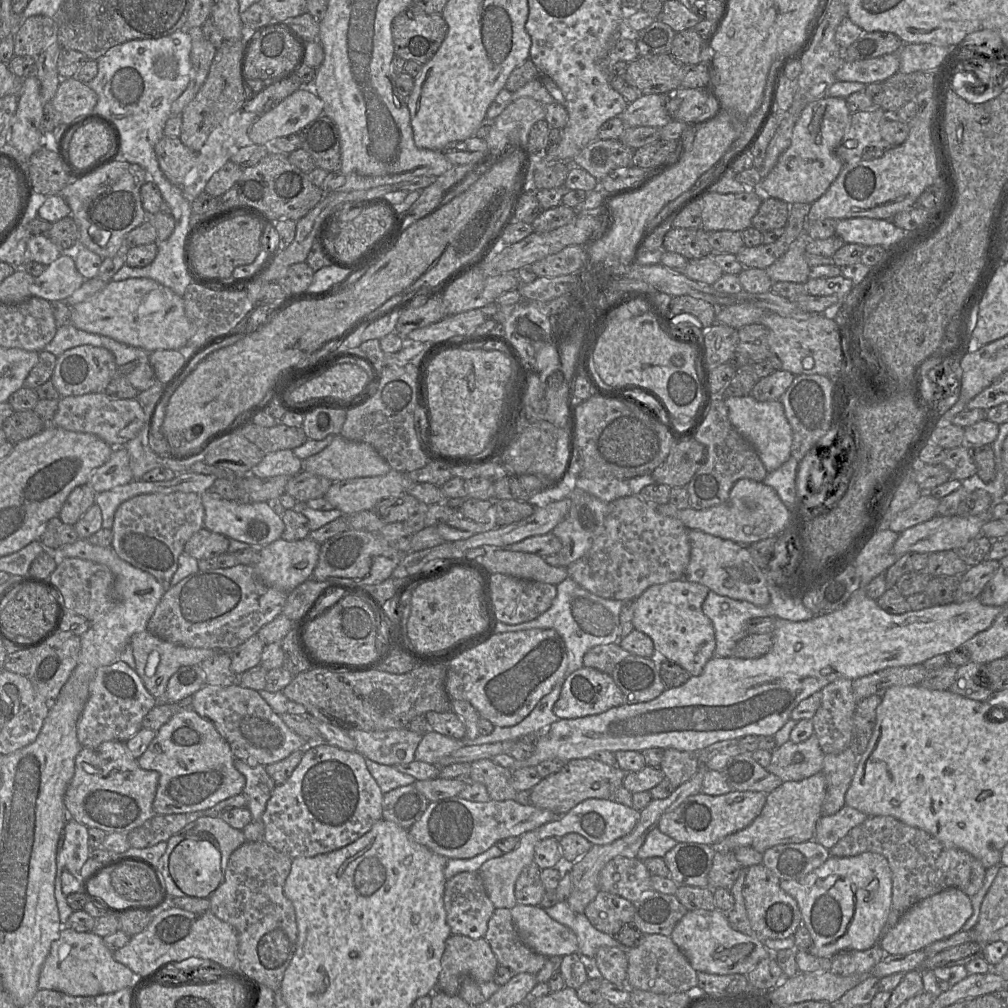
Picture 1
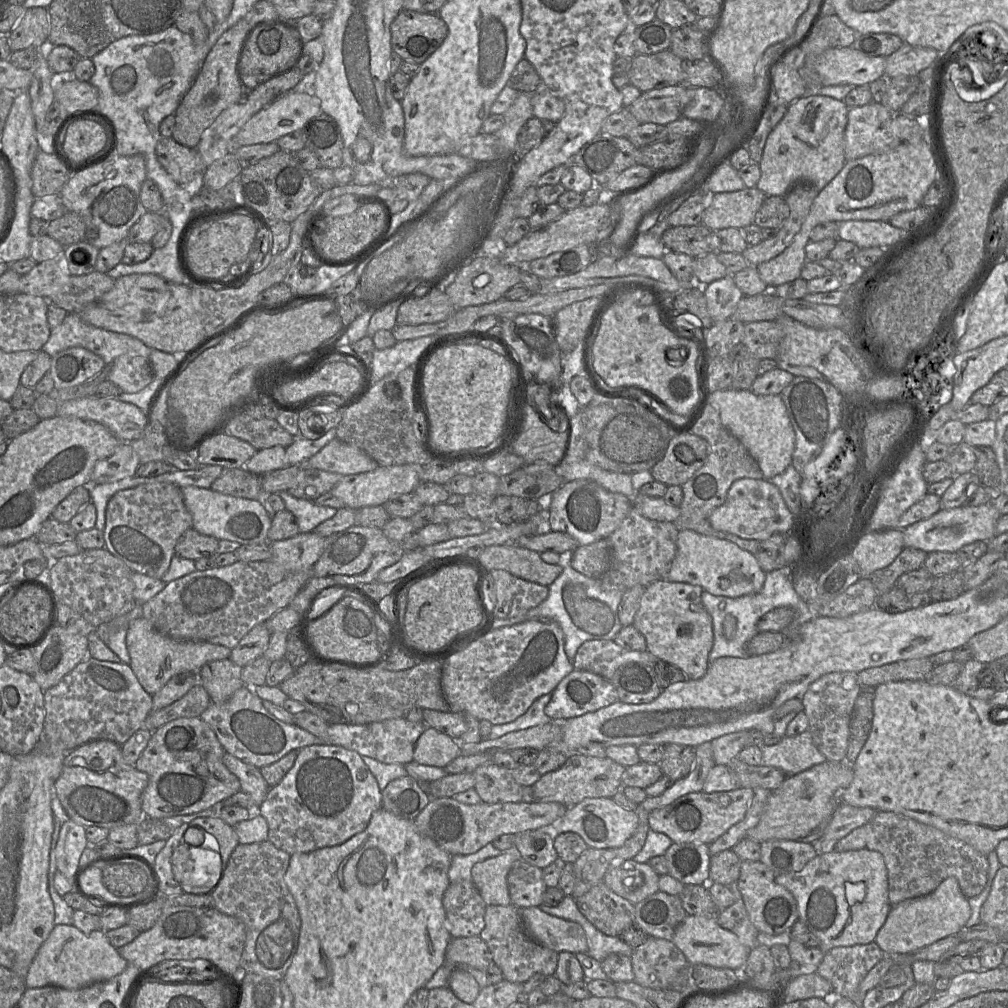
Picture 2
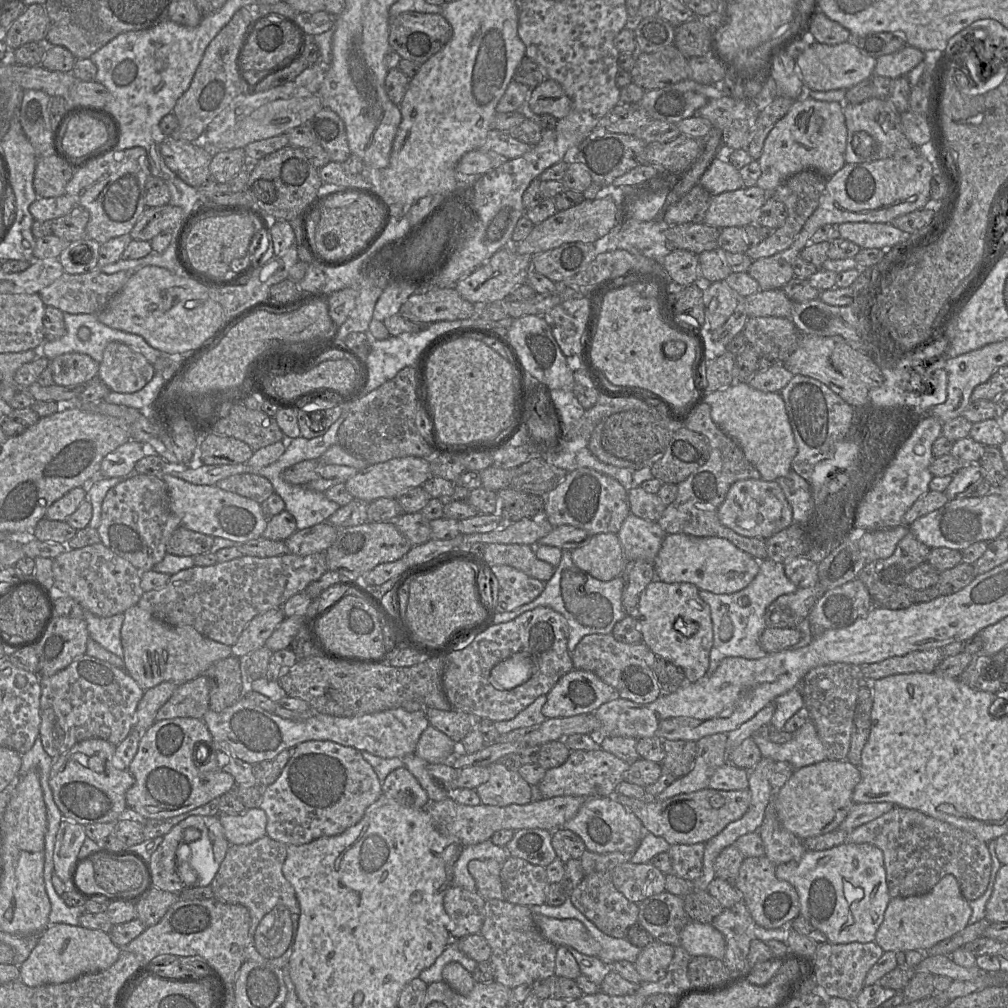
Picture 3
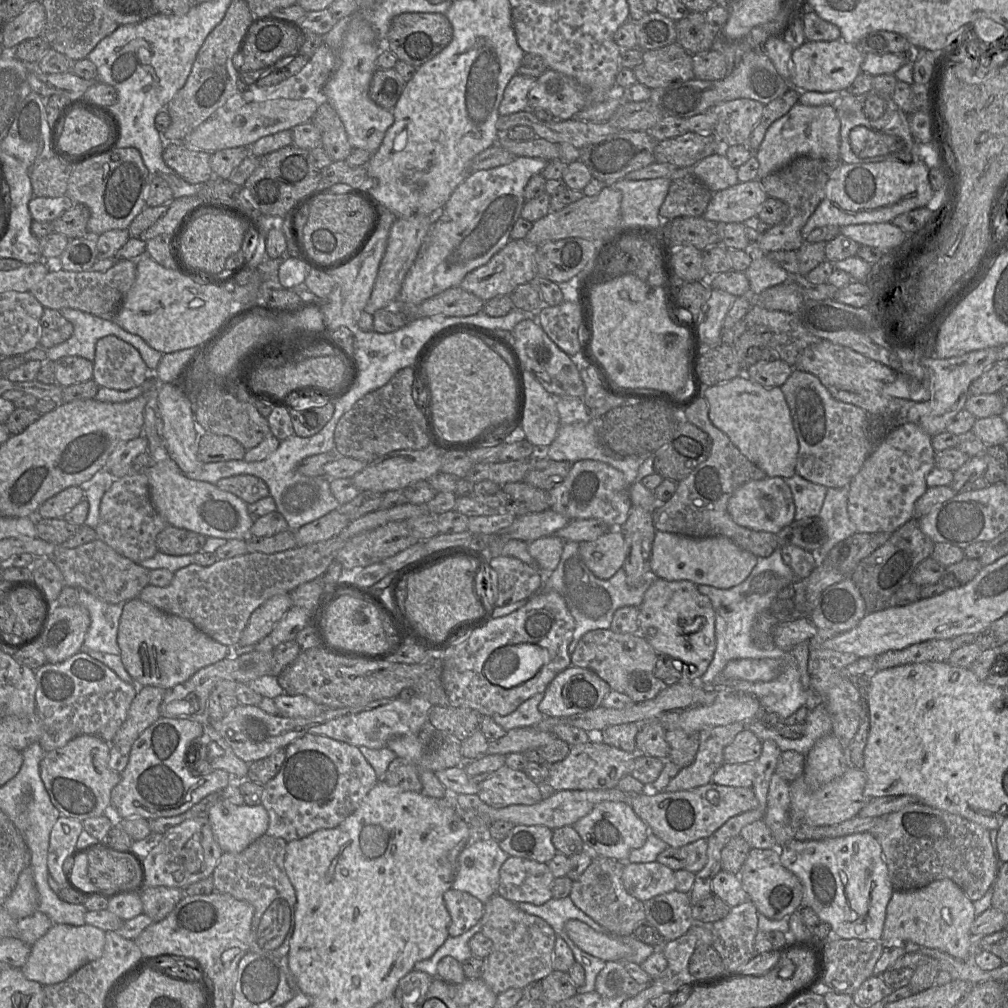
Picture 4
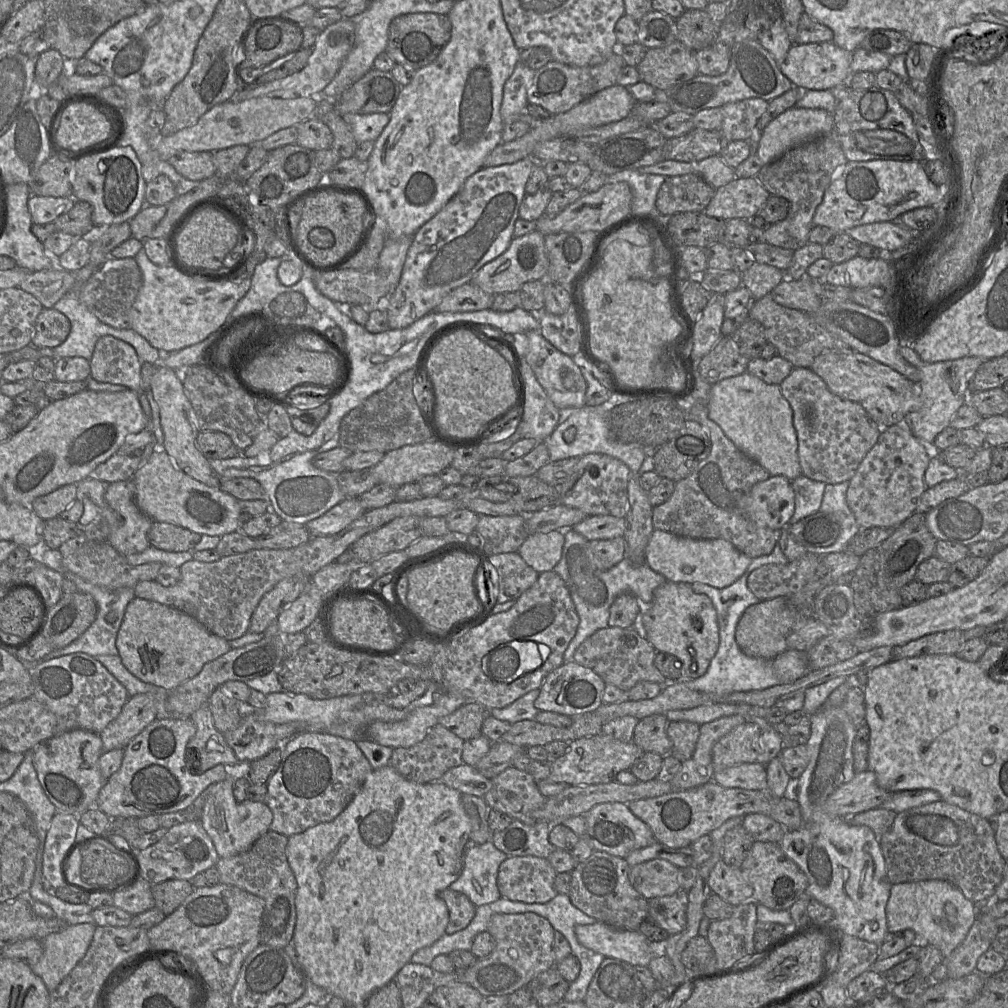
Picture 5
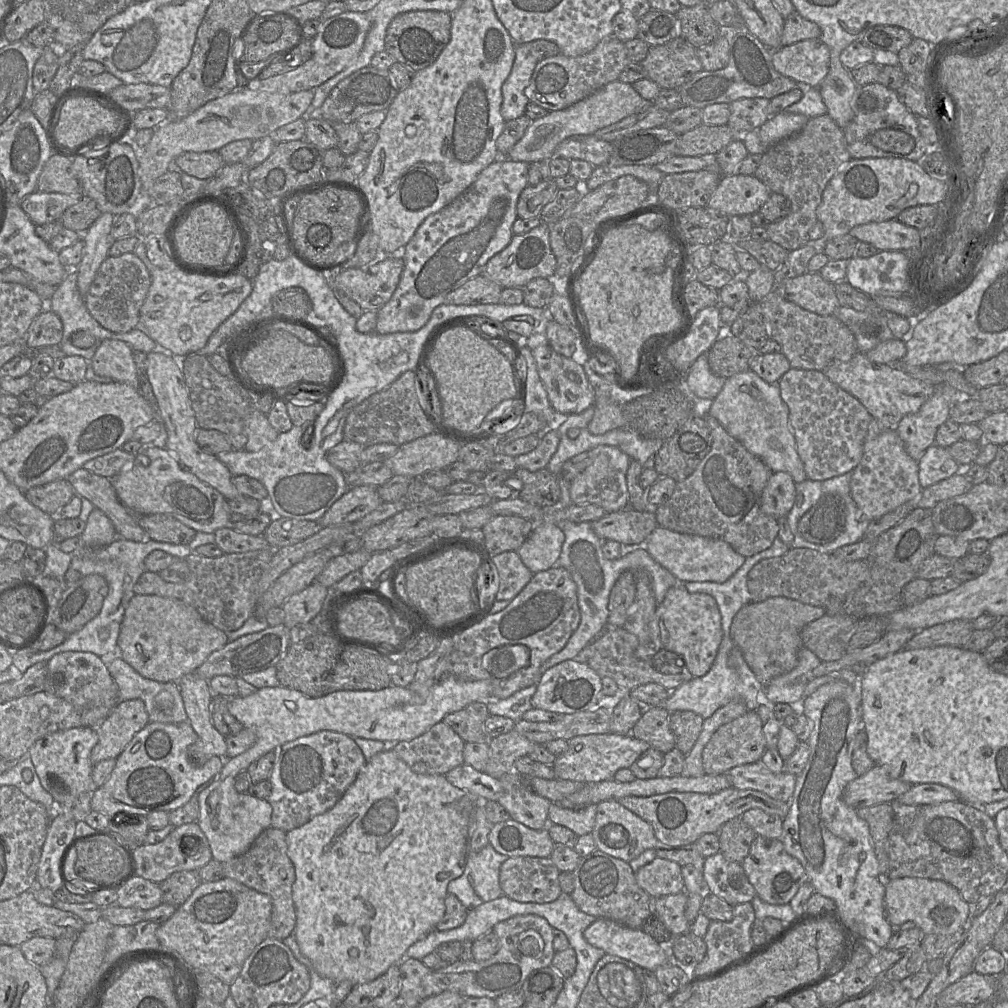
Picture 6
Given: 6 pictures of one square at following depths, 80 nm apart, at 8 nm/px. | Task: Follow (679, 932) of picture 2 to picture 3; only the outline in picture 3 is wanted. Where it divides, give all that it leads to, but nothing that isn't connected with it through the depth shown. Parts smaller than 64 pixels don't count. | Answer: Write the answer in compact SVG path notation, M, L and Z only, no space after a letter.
M691 920L681 931L679 944L691 955L723 960L726 943L723 934L709 923Z

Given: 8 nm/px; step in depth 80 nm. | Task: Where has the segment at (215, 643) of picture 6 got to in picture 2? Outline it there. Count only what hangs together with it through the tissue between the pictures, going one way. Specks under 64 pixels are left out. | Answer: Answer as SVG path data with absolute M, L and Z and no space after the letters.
M143 616L129 622L126 647L130 655L129 666L144 690L156 694L170 679L182 672L199 672L203 665L215 660L228 659L231 649L204 641L174 640L158 632Z

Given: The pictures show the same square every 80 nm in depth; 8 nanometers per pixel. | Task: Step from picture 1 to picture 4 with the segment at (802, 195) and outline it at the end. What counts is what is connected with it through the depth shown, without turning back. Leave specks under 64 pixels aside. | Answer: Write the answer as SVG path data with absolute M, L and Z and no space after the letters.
M796 103L787 114L773 122L754 153L759 162L758 180L786 166L800 156L827 161L839 160L840 120L832 105L805 106Z

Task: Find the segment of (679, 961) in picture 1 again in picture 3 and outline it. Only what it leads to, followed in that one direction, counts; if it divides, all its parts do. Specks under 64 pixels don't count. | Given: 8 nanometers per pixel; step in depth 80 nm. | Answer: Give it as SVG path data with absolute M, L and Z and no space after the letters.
M654 941L641 949L634 966L642 982L657 982L667 973L674 946Z

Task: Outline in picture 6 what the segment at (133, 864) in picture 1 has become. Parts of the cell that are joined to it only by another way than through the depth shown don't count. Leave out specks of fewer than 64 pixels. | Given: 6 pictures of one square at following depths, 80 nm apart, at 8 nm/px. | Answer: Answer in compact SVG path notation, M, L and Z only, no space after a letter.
M93 835L75 849L74 873L84 882L114 884L131 873L129 857L107 836Z

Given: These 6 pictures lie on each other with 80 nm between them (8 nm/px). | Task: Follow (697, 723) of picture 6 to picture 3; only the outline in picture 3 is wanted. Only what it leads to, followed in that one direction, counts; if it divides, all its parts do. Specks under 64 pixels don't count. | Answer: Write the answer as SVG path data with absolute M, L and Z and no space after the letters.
M691 740L663 741L665 758L662 762L664 770L676 778L687 775L693 768L697 755L697 742Z

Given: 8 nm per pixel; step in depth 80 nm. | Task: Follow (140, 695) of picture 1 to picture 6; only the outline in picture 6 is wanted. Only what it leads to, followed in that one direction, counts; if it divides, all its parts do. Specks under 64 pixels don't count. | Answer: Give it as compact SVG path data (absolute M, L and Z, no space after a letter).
M67 651L54 655L47 662L44 691L71 703L80 713L82 723L97 727L120 701L117 683L102 659L91 652Z

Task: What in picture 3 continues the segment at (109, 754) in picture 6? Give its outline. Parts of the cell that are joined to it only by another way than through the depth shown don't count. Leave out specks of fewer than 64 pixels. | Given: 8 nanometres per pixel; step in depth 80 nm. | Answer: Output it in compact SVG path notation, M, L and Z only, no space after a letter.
M162 682L157 686L145 690L140 700L136 715L134 730L146 731L156 722L158 710L169 700L178 687L173 682Z

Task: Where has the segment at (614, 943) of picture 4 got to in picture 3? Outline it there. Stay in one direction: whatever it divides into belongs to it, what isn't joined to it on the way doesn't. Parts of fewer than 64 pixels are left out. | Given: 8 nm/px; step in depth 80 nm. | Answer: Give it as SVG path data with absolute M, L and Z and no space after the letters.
M532 913L541 934L556 946L571 946L588 956L598 956L601 945L577 919L555 919Z

